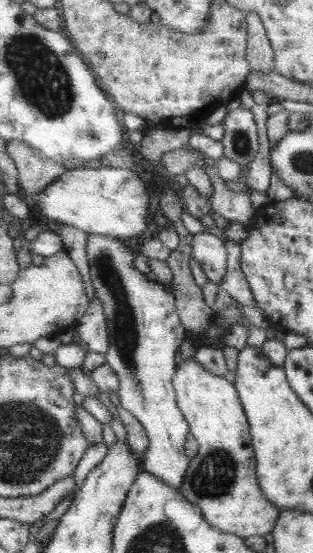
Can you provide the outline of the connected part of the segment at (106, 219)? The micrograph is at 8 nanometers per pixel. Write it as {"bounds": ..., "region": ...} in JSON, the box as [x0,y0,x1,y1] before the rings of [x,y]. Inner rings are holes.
{"bounds":[37,169,153,240],"region":[[[69,169],[64,176],[53,181],[48,189],[37,197],[37,201],[40,201],[39,210],[48,221],[71,225],[87,234],[127,240],[142,235],[153,217],[153,213],[150,213],[147,184],[133,169]]]}

